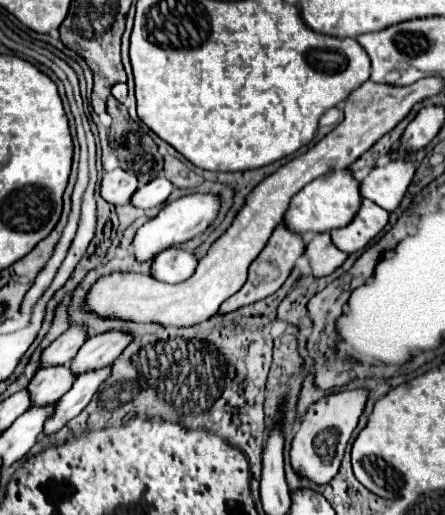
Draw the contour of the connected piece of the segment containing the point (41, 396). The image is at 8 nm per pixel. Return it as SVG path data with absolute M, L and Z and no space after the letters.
M52 365L40 369L28 385L28 391L32 391L32 405L48 405L58 401L74 381L76 373L70 369L70 365Z

